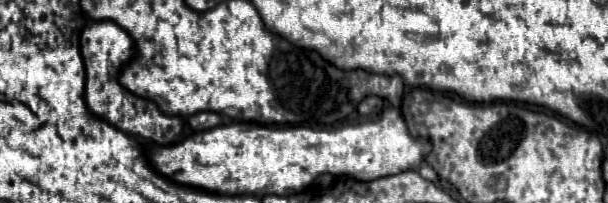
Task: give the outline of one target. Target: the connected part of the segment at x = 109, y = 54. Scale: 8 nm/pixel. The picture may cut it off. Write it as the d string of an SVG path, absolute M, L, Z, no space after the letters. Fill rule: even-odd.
M109 20L89 22L83 28L81 54L85 60L85 72L87 72L85 104L93 116L109 122L111 126L115 126L127 134L141 136L149 144L157 144L157 146L175 144L181 138L183 120L179 116L163 114L157 108L157 104L149 104L149 100L137 98L135 94L131 94L127 88L123 88L119 84L119 72L121 72L123 64L129 62L133 52L135 52L135 44L133 44L131 36L115 22L109 22Z

